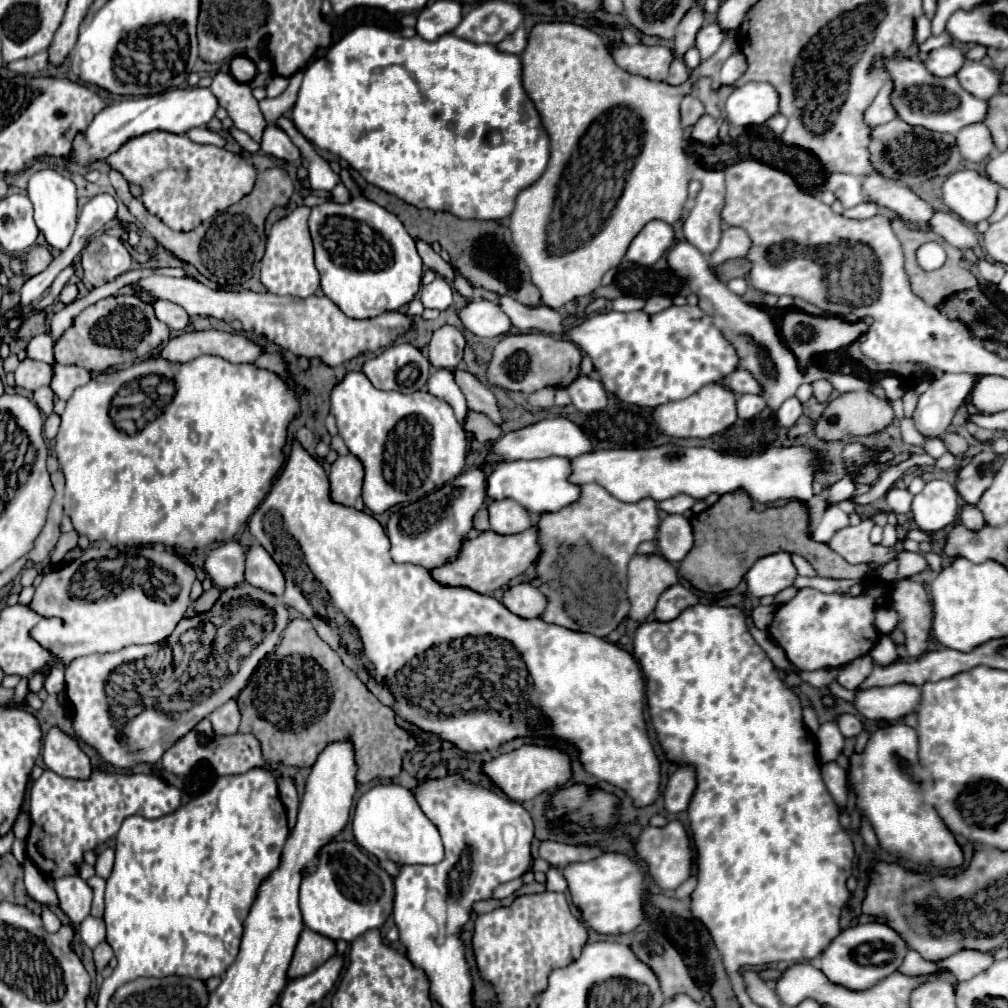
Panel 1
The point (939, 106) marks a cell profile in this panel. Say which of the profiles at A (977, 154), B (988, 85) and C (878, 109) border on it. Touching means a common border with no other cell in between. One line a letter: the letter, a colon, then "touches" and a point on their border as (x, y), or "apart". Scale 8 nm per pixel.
A: touches (967, 124)
B: touches (967, 90)
C: touches (889, 99)

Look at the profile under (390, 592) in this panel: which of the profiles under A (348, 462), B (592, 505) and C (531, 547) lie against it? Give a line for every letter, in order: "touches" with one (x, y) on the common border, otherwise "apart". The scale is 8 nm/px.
A: touches (331, 499)
B: touches (571, 630)
C: touches (457, 586)

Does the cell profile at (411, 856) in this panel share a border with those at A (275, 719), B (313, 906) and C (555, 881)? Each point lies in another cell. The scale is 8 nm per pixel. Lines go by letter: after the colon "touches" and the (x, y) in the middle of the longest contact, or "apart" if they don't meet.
A: touches (383, 780)
B: touches (366, 851)
C: apart

